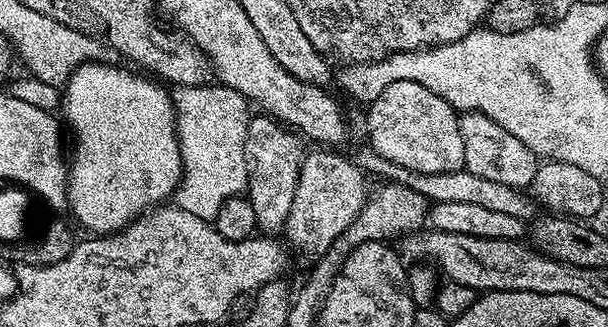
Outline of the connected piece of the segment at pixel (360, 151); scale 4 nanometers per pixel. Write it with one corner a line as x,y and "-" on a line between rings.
363,144
358,146
352,153
352,161
363,175
383,174
382,178
387,182
398,182
406,185
416,192
424,195
429,201
446,203
468,203
476,204
479,208
488,208
491,212
504,212
508,216
516,216
523,224
530,224
539,217
540,206
530,192
520,186
509,186
500,184
497,180
487,180
485,176
476,176
467,170
453,170
448,173
418,173
408,168
400,168
400,164
392,164
380,156
373,146

